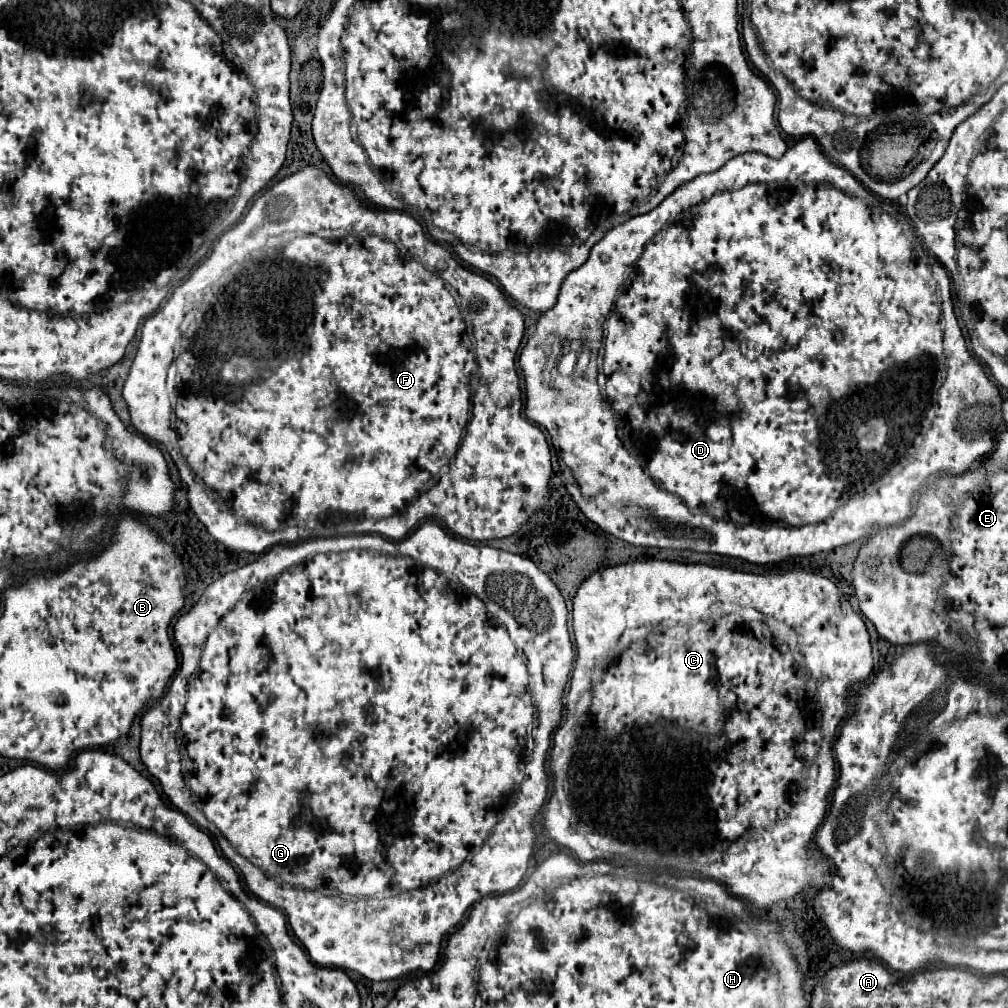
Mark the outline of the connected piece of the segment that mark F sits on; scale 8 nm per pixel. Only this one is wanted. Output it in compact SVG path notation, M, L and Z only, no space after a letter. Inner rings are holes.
M306 167L306 169L302 169L302 171L294 173L294 175L290 175L290 177L282 179L282 181L278 181L276 185L272 185L272 189L270 189L268 193L260 195L260 197L258 197L258 199L252 203L250 211L248 211L248 213L246 213L246 215L244 215L244 217L242 217L242 219L240 219L236 225L232 225L232 227L230 227L230 229L228 229L228 231L226 231L226 233L224 233L224 235L222 235L222 237L216 241L216 245L214 245L212 253L208 255L208 269L212 269L212 281L220 279L220 275L222 275L222 273L224 273L228 267L232 267L234 263L236 263L236 265L234 265L232 269L228 269L228 271L222 275L222 279L220 279L220 281L214 285L214 295L212 295L212 297L214 297L214 301L212 301L212 297L208 299L208 293L206 293L206 291L202 293L202 295L206 295L204 299L196 297L196 293L200 293L200 285L204 285L204 281L200 281L200 277L204 277L204 269L196 267L196 269L192 271L192 275L190 275L190 277L188 277L188 279L182 283L182 285L178 285L178 287L174 289L174 293L172 293L170 301L166 301L166 305L164 305L160 311L156 311L152 317L148 317L148 319L146 319L146 323L144 323L144 327L142 327L142 339L140 339L140 345L138 345L138 353L136 353L136 357L134 357L134 363L132 363L130 375L128 375L126 383L124 383L124 401L128 403L128 409L130 409L130 417L132 417L132 423L134 423L134 427L136 427L136 429L138 429L138 431L140 431L144 437L148 437L148 439L158 439L158 443L162 443L162 445L168 449L168 453L172 455L172 459L174 459L174 463L176 463L176 467L178 467L178 471L180 471L182 483L184 483L184 485L186 485L186 489L188 489L188 501L190 501L190 507L192 507L192 511L198 515L198 519L200 519L200 521L206 525L208 533L210 533L210 535L212 535L216 541L220 541L222 545L226 545L226 547L228 547L228 549L232 549L232 551L264 553L264 551L268 551L270 547L274 547L274 545L280 545L284 539L288 539L288 541L284 541L284 543L296 543L296 541L304 541L304 537L289 537L289 529L286 528L289 528L290 525L308 527L308 529L304 529L304 533L308 533L308 535L314 535L314 537L336 537L336 535L348 535L348 533L378 533L378 535L382 535L382 537L386 537L386 539L400 541L400 539L404 539L404 537L406 537L406 533L410 533L414 527L418 527L418 525L420 525L422 521L426 521L426 519L436 519L436 521L444 523L444 527L446 527L450 533L454 533L454 535L458 535L458 537L462 537L462 539L468 539L468 541L490 541L490 539L502 539L502 537L510 537L512 533L516 533L516 531L522 527L522 523L524 523L524 521L526 521L526 519L528 519L528 517L530 517L530 515L532 515L532 513L534 513L534 511L536 511L536 509L538 509L538 507L540 507L540 505L542 505L542 503L544 503L544 501L550 497L550 493L548 493L548 483L550 483L550 475L552 475L552 465L550 465L550 449L548 449L546 437L544 437L544 433L542 433L542 431L540 431L540 429L538 429L534 423L528 423L528 421L526 421L526 419L522 419L522 415L520 415L520 409L522 409L522 399L520 399L520 385L518 385L518 375L516 375L516 365L514 365L514 361L516 361L516 353L518 353L518 347L520 347L520 343L522 343L522 337L524 337L524 317L522 317L522 313L520 313L516 307L512 307L512 305L510 305L510 303L504 299L502 291L500 291L500 289L498 289L494 283L490 283L490 281L488 281L484 275L476 275L476 273L472 273L472 271L464 269L464 267L462 267L462 265L460 265L460 263L458 263L458 261L452 257L452 253L450 253L450 251L448 251L444 245L437 243L439 242L428 239L424 233L423 227L418 221L416 221L416 219L414 219L414 217L412 217L411 214L400 213L400 211L382 211L382 209L372 209L372 207L364 205L362 201L358 201L358 199L356 199L356 195L354 195L354 193L352 193L348 187L342 187L342 185L334 183L334 181L332 181L332 179L330 179L330 177L328 177L328 175L326 175L322 169L318 169L318 167ZM320 229L344 229L344 231L358 231L358 233L368 233L368 237L364 237L364 235L358 235L358 233L356 233L356 235L352 235L352 233L350 233L348 237L336 237L334 233L320 233L320 235L316 235L316 241L314 241L314 245L306 245L306 253L304 253L304 257L302 257L300 261L298 261L298 259L296 259L296 261L290 261L290 259L286 259L286 257L284 257L284 253L282 253L282 251L272 251L272 253L266 253L266 255L262 253L262 257L264 257L264 259L242 263L244 259L250 259L250 257L252 257L252 253L256 253L256 251L260 251L262 247L266 247L266 243L268 243L268 239L270 239L270 237L282 237L282 235L288 235L288 237L298 237L298 235L314 235L314 233L318 233ZM432 271L440 271L444 281L442 281L440 277L436 277ZM196 301L206 301L206 303L208 303L208 307L206 307L206 311L204 311L204 315L202 315L202 323L198 323L198 329L196 329L196 333L192 335L192 339L190 339L190 345L188 345L188 353L190 353L190 355L192 355L192 359L194 359L194 373L192 373L192 381L186 381L186 383L184 383L184 387L180 389L180 392L176 390L176 392L172 395L169 393L166 387L166 373L168 373L168 367L170 367L170 363L174 361L174 343L178 341L178 337L176 337L176 325L180 325L180 321L184 319L184 315L186 315L190 309L194 309ZM472 327L474 327L474 337L476 337L476 359L474 359L474 345L472 345ZM474 376L478 376L480 381L479 383L470 383L470 379L472 379ZM172 409L175 416L176 431L178 431L178 445L180 445L180 451L182 451L182 455L186 457L186 461L190 463L190 467L192 467L192 469L188 467L188 463L184 461L184 457L182 457L182 455L176 451L176 447L174 447L174 445L172 445L172 441L170 441L170 431L172 431L170 417L172 417ZM192 471L194 471L194 475L198 475L198 477L200 477L200 481L204 481L204 485L206 485L208 489L204 489L204 485L200 485L200 481L196 481L196 477L192 477Z

